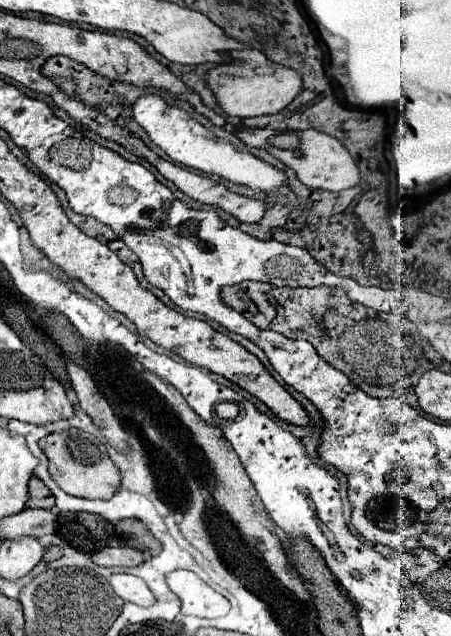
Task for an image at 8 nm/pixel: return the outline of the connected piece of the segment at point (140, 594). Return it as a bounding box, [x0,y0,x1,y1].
[109,575,155,607]

